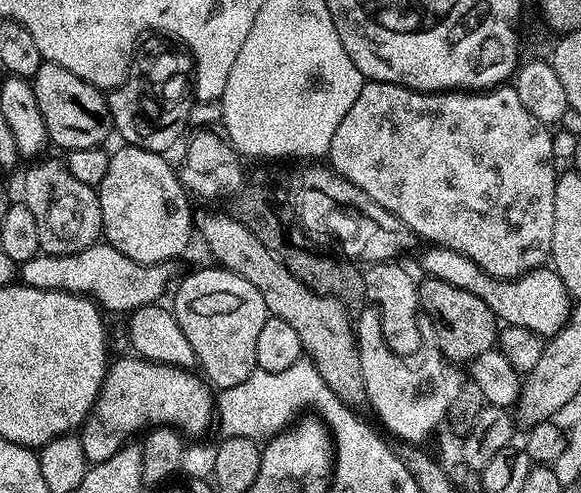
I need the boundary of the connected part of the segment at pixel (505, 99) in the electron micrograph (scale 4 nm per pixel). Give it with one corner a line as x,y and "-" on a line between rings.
365,81
362,92
358,92
358,100
350,112
342,119
334,131
334,140
330,140
330,148
326,155
333,170
342,175
344,181
355,186
357,190
366,192
370,200
374,200
386,212
398,216
402,224
411,228
417,239
429,238
427,241
434,246
445,246
454,252
462,252
462,256
470,256
478,268
482,268
495,278
520,278
531,270
545,265
549,261
554,240
554,188
558,177
558,169
552,163
552,134
547,125
539,122
530,112
526,112
526,104
518,100
515,85
501,84
479,92
463,90
411,90
389,82

